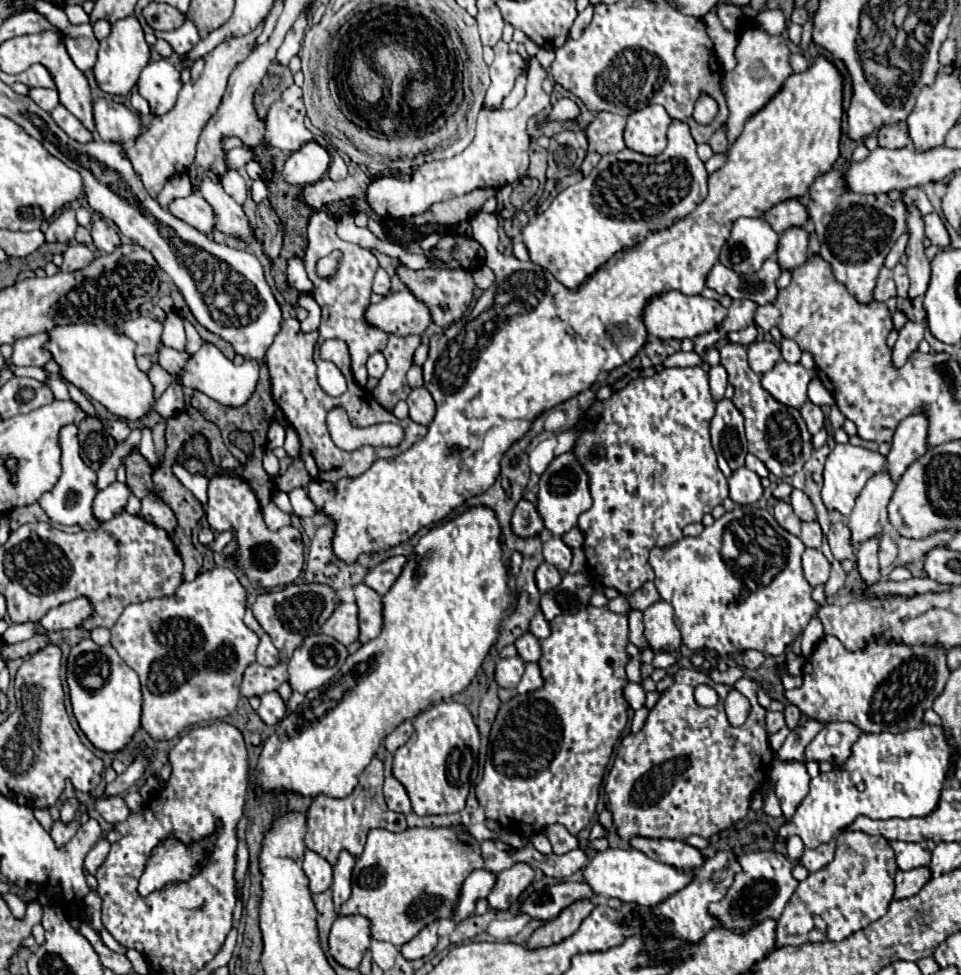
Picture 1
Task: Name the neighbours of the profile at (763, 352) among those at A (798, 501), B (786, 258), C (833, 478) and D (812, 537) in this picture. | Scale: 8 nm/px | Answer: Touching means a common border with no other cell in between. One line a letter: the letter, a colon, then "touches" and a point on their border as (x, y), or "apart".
A: apart
B: apart
C: apart
D: apart

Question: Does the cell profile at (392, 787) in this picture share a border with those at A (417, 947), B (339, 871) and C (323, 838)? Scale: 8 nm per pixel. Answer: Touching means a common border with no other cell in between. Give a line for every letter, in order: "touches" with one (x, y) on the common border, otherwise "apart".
A: apart
B: apart
C: touches (385, 800)

